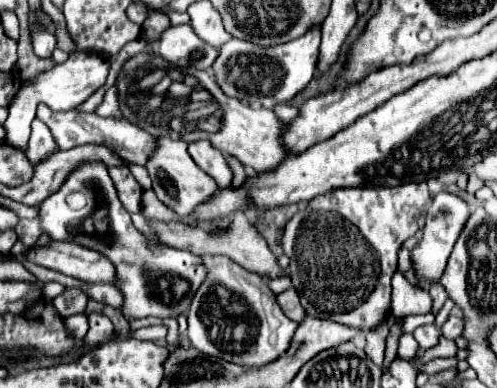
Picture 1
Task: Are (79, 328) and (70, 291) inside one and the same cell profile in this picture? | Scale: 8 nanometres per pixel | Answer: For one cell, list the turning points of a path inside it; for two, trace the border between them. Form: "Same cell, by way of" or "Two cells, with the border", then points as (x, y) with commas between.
Two cells, with the border (64, 319), (73, 316), (73, 314), (84, 313)

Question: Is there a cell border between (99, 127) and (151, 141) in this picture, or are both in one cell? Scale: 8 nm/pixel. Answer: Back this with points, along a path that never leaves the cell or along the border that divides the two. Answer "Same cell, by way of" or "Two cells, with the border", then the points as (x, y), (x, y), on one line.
Same cell, by way of (125, 133)

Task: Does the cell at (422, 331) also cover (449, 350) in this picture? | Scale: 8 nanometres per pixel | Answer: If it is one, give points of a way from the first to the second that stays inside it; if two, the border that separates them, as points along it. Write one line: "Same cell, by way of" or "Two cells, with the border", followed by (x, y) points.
Two cells, with the border (420, 351), (427, 351), (430, 350), (433, 346), (436, 346), (437, 342), (439, 341), (440, 335), (442, 335)

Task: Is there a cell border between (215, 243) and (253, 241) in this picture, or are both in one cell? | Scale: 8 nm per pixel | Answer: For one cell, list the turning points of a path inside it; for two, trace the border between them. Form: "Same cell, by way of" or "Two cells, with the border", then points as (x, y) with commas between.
Same cell, by way of (234, 245)

